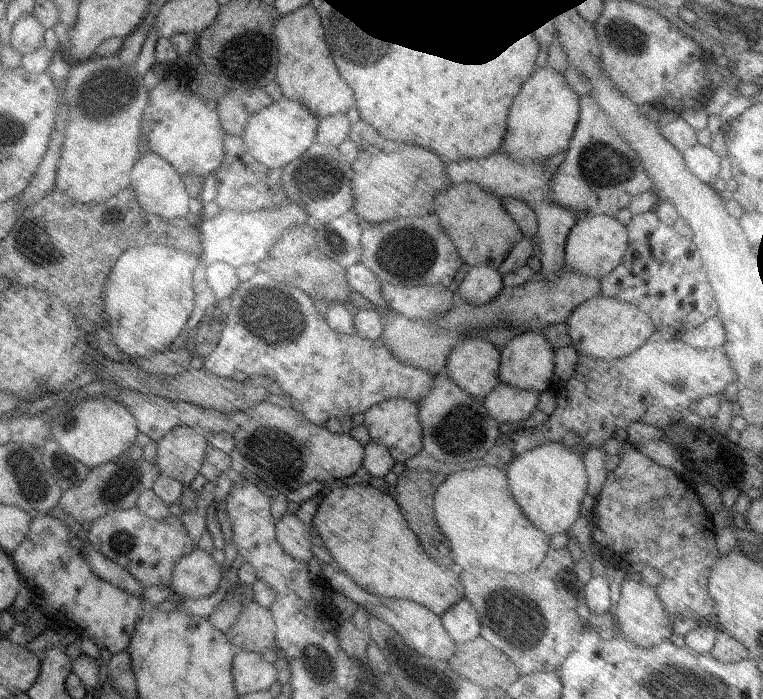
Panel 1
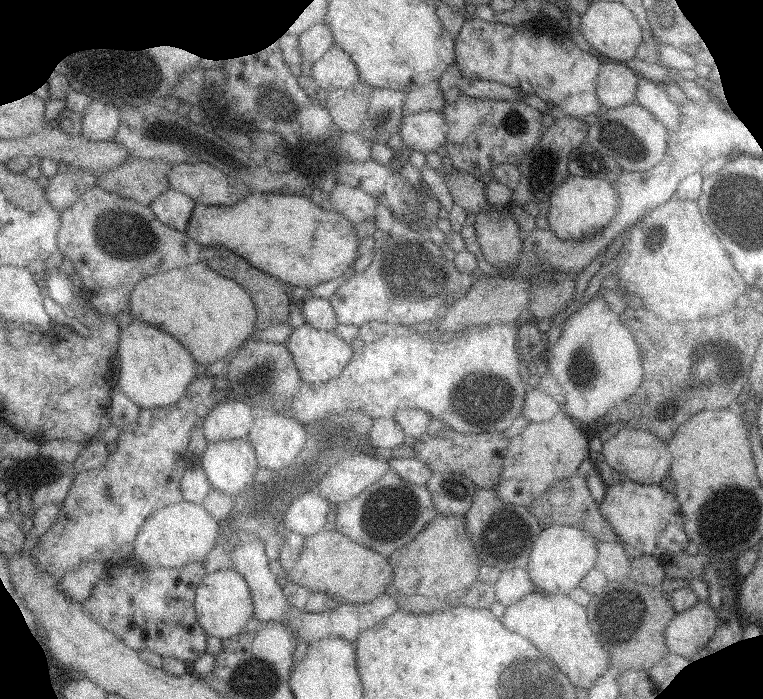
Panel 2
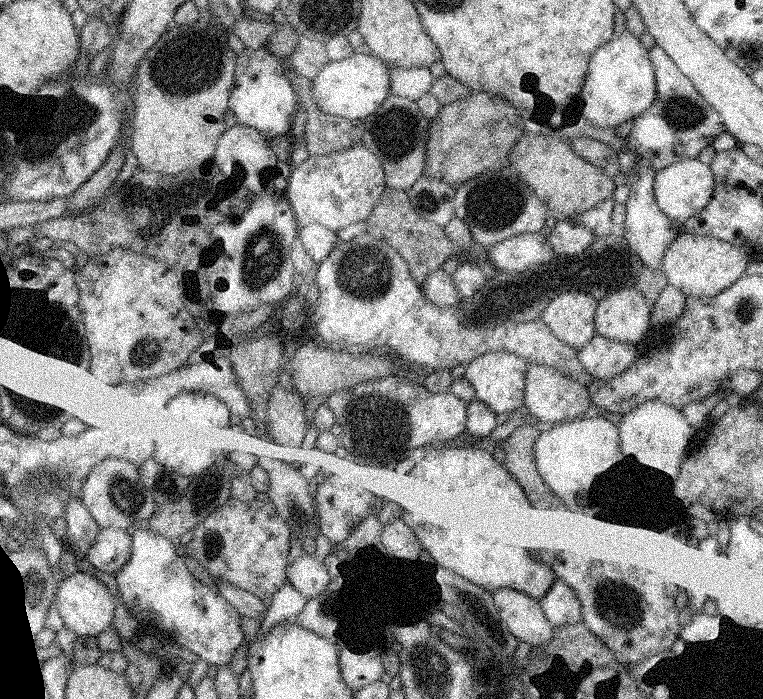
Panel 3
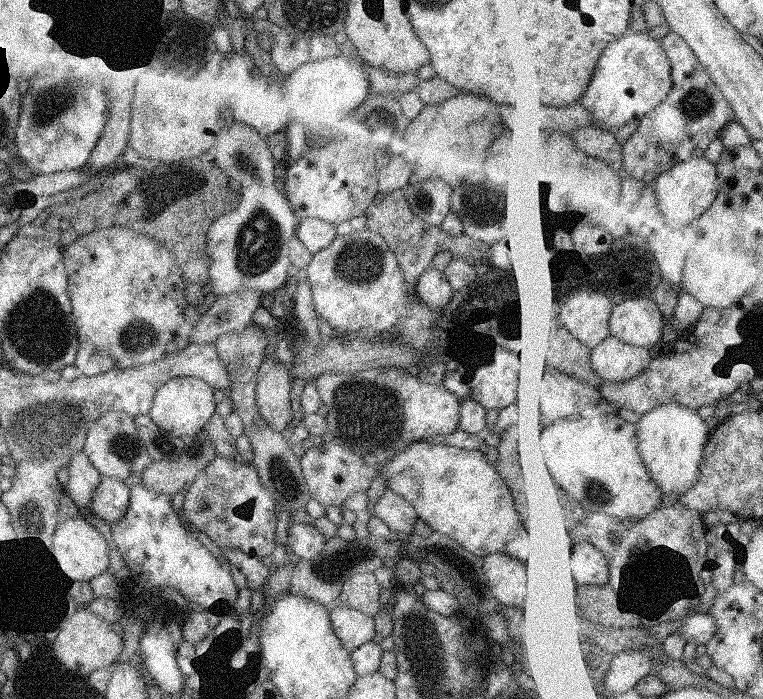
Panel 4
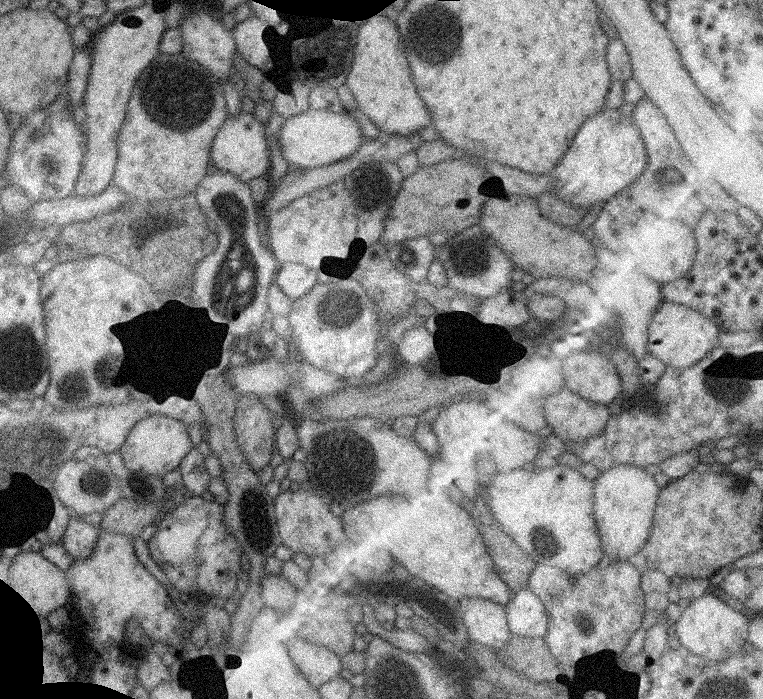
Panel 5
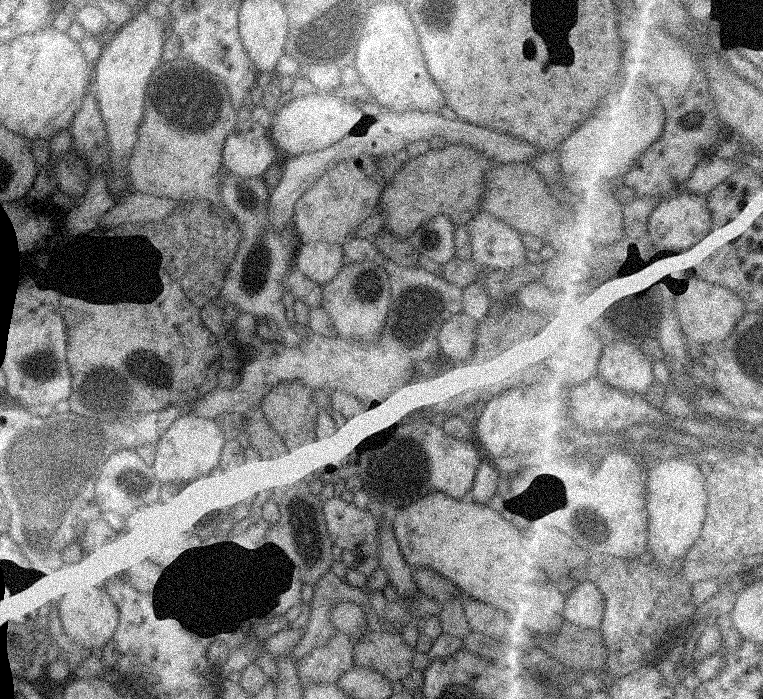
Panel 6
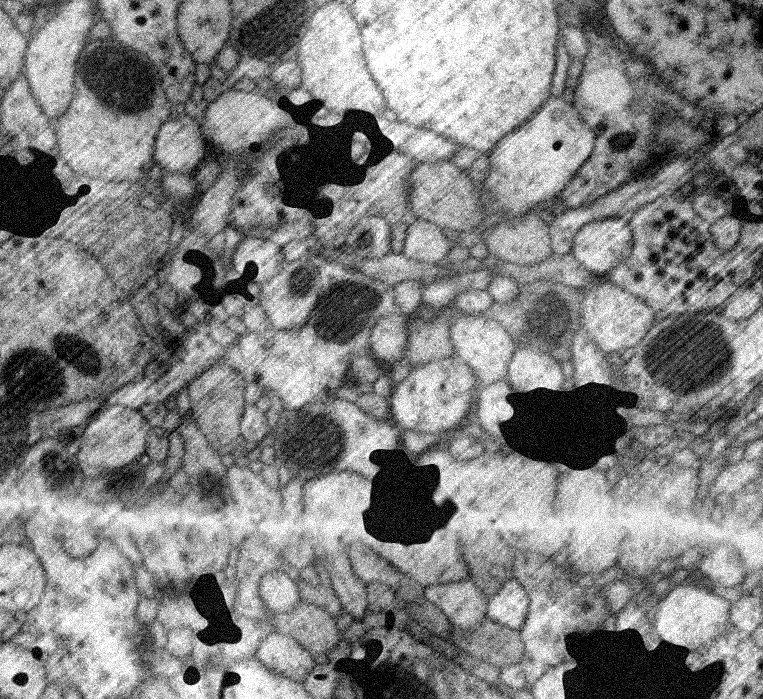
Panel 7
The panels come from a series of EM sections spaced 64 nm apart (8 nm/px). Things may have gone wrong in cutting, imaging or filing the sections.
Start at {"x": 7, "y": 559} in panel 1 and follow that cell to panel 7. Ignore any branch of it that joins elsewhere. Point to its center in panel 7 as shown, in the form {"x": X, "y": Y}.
{"x": 15, "y": 579}

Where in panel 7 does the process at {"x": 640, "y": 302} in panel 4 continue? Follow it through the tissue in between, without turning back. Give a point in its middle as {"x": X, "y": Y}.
{"x": 533, "y": 375}

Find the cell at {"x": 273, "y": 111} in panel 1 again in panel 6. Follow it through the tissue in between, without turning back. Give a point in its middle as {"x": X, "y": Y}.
{"x": 306, "y": 124}

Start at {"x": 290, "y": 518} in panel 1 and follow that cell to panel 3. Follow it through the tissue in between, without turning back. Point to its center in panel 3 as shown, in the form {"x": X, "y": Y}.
{"x": 398, "y": 540}

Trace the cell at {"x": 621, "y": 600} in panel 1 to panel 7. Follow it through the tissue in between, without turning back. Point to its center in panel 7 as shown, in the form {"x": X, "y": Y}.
{"x": 687, "y": 618}

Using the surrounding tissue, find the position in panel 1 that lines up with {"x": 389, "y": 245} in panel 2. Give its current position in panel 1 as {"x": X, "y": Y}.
{"x": 285, "y": 491}

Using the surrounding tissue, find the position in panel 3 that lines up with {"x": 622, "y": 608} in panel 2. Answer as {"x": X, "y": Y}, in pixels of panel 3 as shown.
{"x": 323, "y": 14}

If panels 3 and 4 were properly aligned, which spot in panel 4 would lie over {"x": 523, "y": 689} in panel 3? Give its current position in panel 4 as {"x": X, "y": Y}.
{"x": 503, "y": 654}

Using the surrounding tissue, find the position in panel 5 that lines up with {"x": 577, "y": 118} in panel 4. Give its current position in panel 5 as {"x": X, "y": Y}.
{"x": 553, "y": 186}

